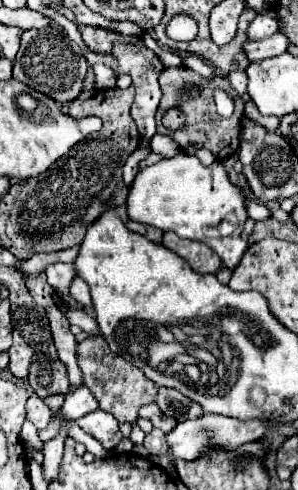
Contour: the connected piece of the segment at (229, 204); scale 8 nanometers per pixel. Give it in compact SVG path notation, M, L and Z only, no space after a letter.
M177 154L139 170L129 188L127 216L129 220L161 228L163 232L173 230L181 238L205 242L231 270L238 266L249 247L241 239L241 230L247 220L245 198L241 190L229 182L221 162L203 166L197 156Z

